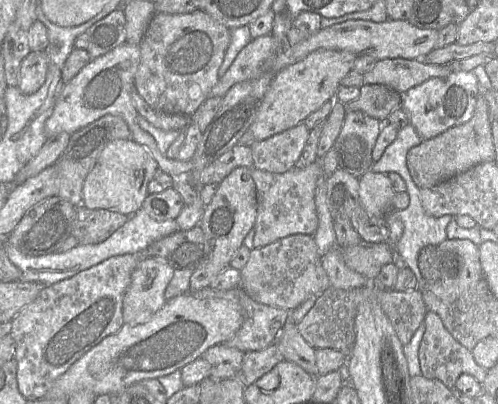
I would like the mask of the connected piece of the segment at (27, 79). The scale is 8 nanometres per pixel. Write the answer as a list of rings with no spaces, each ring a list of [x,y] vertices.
[[[30,51],[21,62],[18,88],[24,94],[35,93],[45,82],[47,75],[45,51]]]

